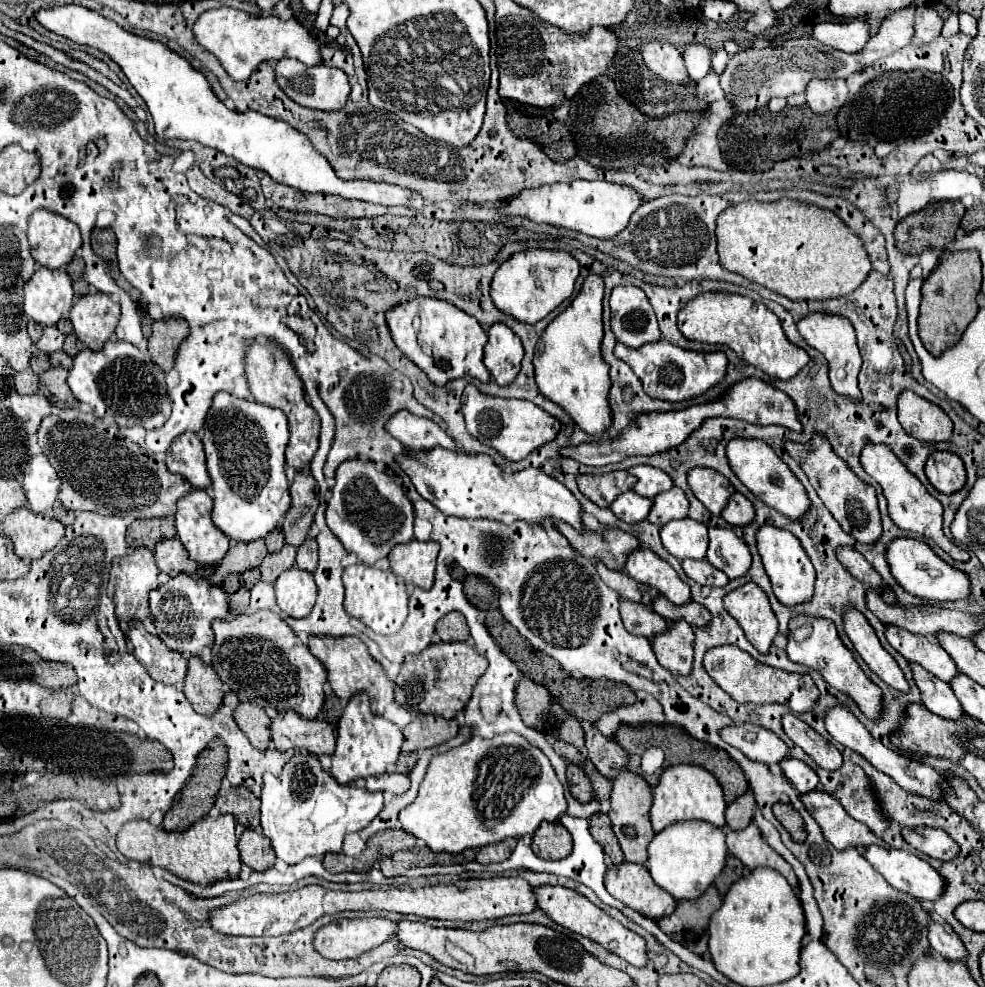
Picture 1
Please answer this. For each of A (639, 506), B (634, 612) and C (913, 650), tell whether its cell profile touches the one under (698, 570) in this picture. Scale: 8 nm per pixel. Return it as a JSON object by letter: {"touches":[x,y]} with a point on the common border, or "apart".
{"A":"apart","B":"apart","C":"apart"}

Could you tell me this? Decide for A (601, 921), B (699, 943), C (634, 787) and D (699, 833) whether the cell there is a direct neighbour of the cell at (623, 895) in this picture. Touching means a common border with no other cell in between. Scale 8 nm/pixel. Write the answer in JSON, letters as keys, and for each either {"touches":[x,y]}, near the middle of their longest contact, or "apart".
{"A":"apart","B":{"touches":[670,913]},"C":{"touches":[634,862]},"D":{"touches":[659,885]}}

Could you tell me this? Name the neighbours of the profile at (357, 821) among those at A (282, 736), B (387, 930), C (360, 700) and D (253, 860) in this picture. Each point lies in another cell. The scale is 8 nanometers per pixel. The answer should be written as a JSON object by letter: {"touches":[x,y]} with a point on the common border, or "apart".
{"A":{"touches":[309,751]},"B":"apart","C":{"touches":[338,781]},"D":{"touches":[268,840]}}

